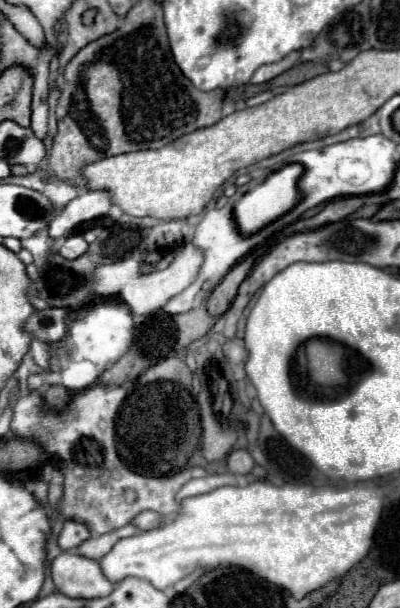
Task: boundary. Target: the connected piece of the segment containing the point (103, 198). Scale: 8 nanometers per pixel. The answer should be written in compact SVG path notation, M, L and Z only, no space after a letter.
M87 191L75 197L55 219L49 223L49 237L61 239L73 233L73 229L85 219L95 219L107 215L111 209L109 195L105 191Z

